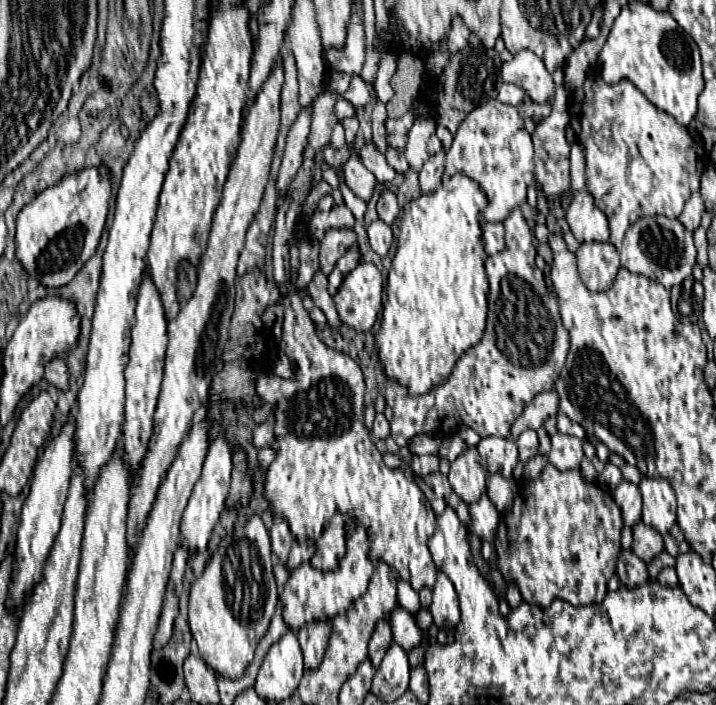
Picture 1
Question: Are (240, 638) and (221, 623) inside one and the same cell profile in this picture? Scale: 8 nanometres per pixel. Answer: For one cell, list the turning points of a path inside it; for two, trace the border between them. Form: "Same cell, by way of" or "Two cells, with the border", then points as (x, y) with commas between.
Same cell, by way of (229, 630)

